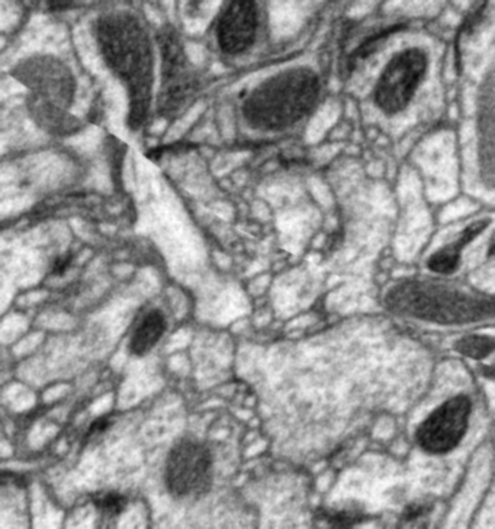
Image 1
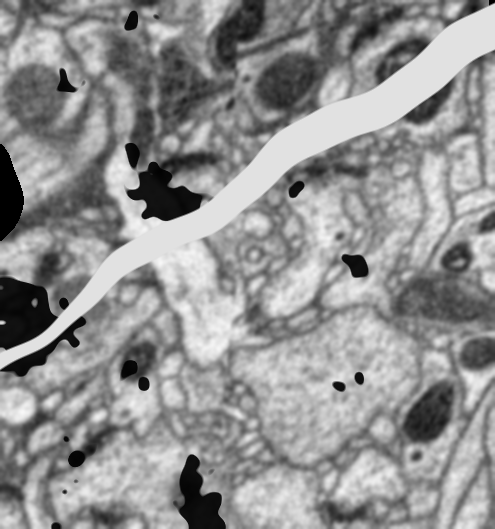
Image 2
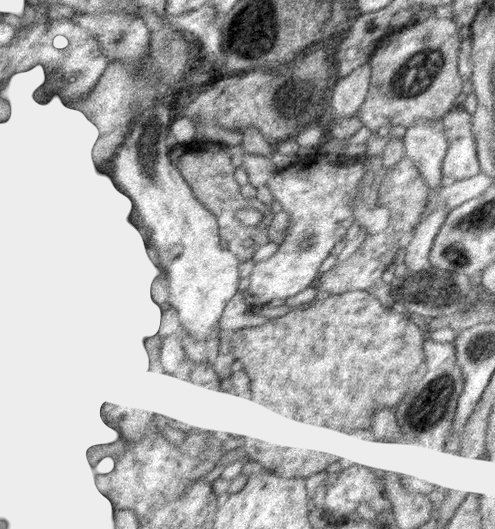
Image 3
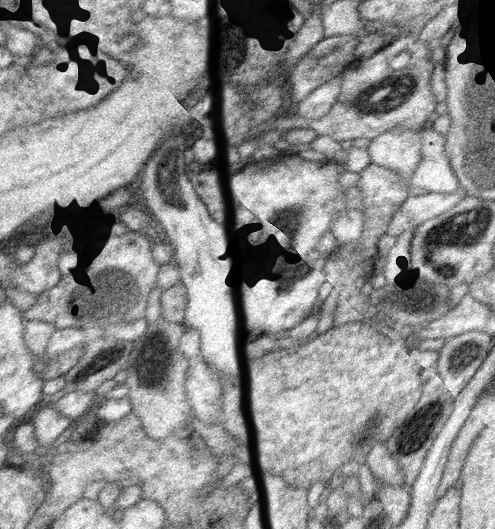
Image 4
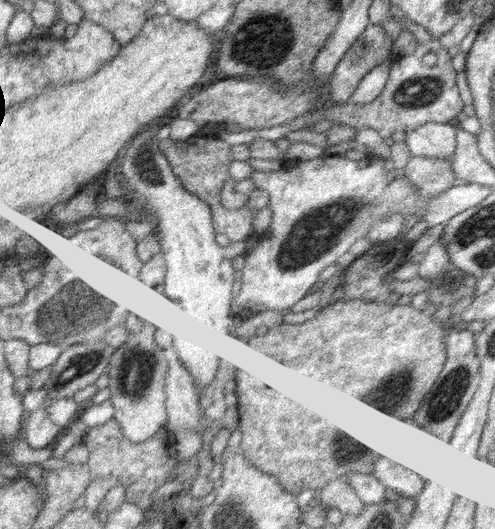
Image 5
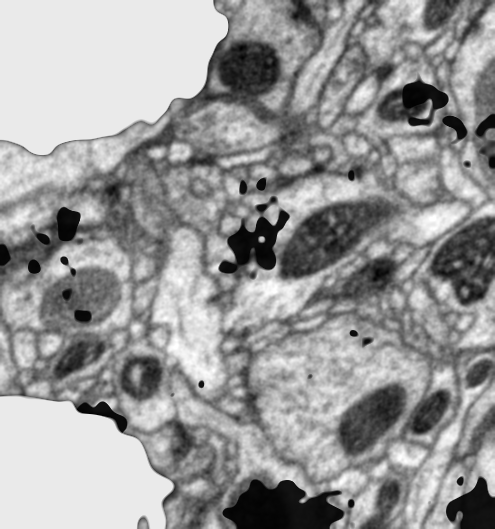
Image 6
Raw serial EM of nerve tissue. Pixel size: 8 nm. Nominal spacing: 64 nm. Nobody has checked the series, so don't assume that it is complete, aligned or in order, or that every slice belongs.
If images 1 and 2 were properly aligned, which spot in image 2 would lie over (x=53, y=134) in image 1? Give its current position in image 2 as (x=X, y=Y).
(x=24, y=133)

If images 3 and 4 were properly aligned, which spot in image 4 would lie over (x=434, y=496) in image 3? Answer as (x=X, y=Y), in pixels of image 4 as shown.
(x=418, y=494)

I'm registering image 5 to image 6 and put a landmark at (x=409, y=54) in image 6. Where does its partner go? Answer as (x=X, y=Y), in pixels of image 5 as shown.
(x=423, y=44)

